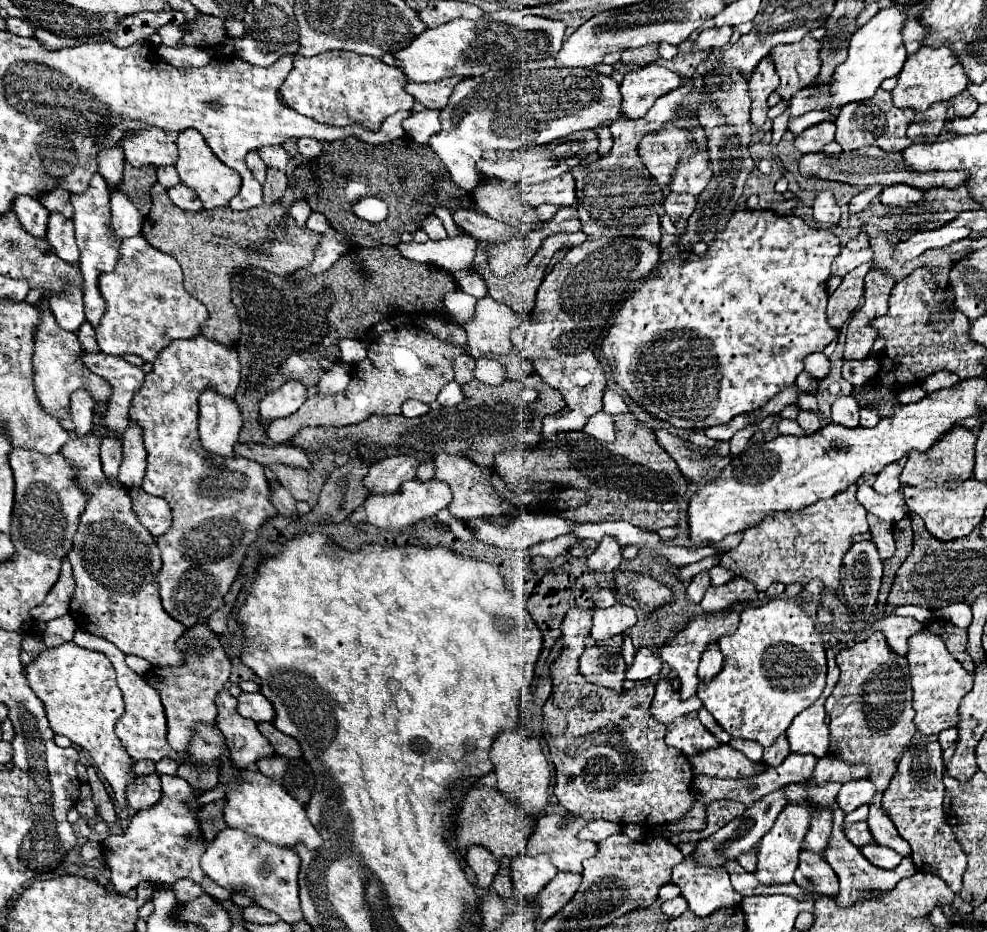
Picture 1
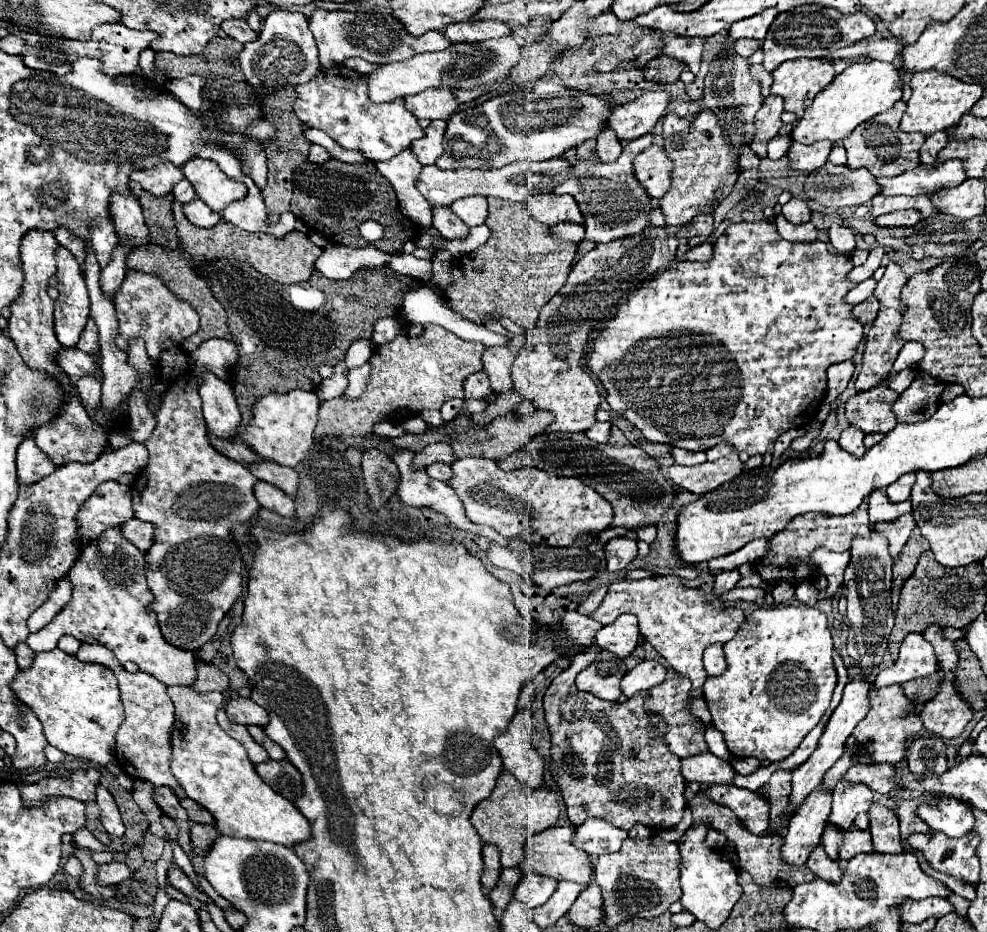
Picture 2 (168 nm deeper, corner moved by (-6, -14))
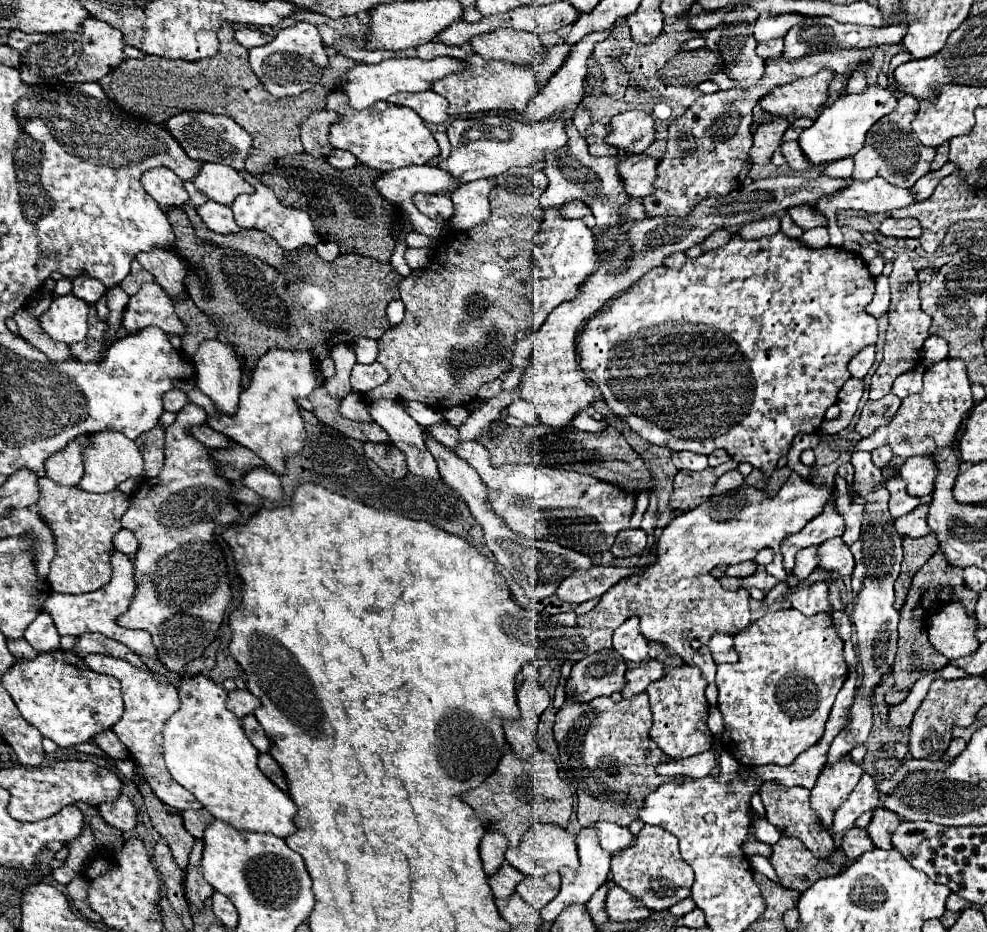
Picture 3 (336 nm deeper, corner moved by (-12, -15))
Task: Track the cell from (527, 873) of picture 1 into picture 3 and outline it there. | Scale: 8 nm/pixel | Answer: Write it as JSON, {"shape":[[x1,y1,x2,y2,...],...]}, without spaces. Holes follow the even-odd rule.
{"shape":[[551,872,547,876,541,876,541,878,533,878,533,876,527,876,519,886,517,886,517,894,521,898,525,898,533,908,541,910,545,904,549,904,557,892,559,892,559,886,561,886,561,876,557,872]]}

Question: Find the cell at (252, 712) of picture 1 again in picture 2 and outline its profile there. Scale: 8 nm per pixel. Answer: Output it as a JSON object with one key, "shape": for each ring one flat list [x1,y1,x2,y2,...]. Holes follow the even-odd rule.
{"shape":[[231,697,225,703,225,713,233,723,241,723,241,725,267,725,269,715,263,707,255,705,251,699,245,697]]}

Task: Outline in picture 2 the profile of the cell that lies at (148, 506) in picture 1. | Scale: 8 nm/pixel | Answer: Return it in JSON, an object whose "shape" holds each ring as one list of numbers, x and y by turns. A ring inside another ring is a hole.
{"shape":[[129,519,127,523,121,525,121,535,129,543,139,547,139,551,147,551,151,547,153,531,155,531,155,527,151,523,145,523,145,521,139,521,139,519]]}

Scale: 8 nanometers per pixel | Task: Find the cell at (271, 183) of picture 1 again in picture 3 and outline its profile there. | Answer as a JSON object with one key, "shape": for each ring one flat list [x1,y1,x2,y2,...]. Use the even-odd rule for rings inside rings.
{"shape":[[225,24,217,36,221,46,219,52,211,58,195,62,167,60,157,56,145,56,141,60,129,58,125,60,125,64,121,64,121,68,115,68,113,72,109,72,109,76,103,76,99,84,125,112,153,120,157,124,185,110,203,110,209,114,225,114,233,118,253,138,253,146,257,152,247,158,247,172,261,180,261,176,271,172,279,158,305,152,299,140,301,122,315,110,321,110,325,106,325,96,329,94,329,90,335,88,345,68,355,66,355,62,343,60,343,56,335,54,325,68,323,80,315,88,293,98,275,98,265,92,263,84,253,74,249,66,249,50,233,40,231,24]]}

